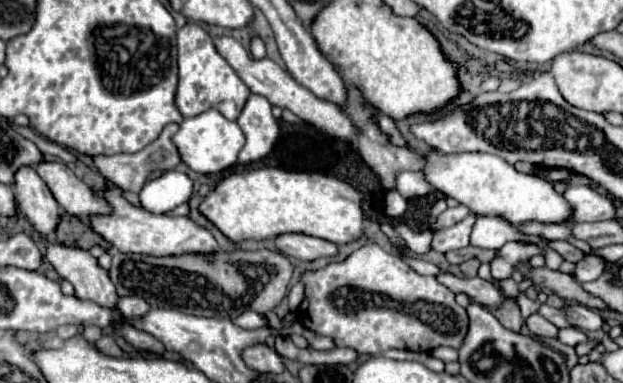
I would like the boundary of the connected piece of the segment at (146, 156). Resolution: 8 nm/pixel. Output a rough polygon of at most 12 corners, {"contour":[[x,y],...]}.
{"contour":[[176,124],[134,154],[94,156],[94,166],[122,190],[180,166]]}

